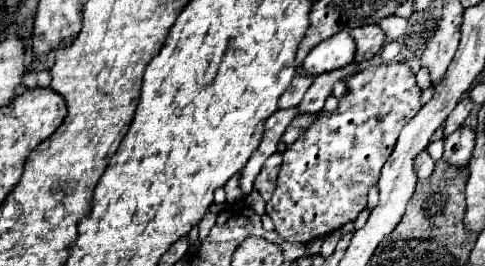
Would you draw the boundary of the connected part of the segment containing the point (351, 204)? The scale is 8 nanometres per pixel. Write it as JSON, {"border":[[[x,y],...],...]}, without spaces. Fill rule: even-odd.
{"border":[[[407,64],[367,66],[347,80],[347,94],[335,112],[321,112],[313,124],[285,150],[277,190],[267,202],[275,232],[287,242],[309,244],[347,222],[355,222],[367,206],[369,188],[377,184],[401,128],[421,110],[421,88]]]}

